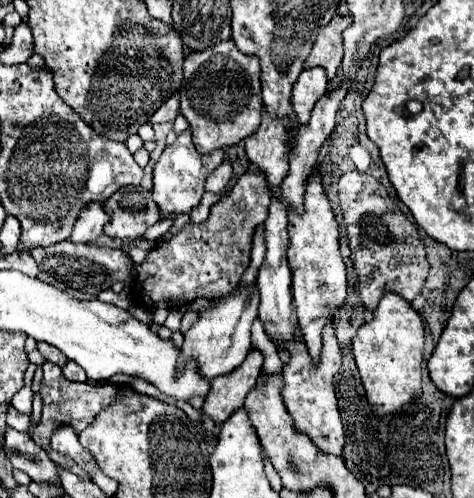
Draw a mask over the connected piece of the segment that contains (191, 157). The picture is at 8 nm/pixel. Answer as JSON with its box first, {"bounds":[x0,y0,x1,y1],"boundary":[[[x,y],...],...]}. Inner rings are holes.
{"bounds":[152,128,224,218],"boundary":[[[192,128],[184,130],[174,144],[166,146],[166,150],[162,152],[160,160],[156,162],[154,168],[154,188],[152,188],[152,196],[156,200],[156,204],[162,210],[162,218],[166,218],[168,214],[180,214],[180,212],[190,212],[194,206],[198,206],[202,194],[204,194],[204,180],[206,176],[222,164],[224,160],[224,150],[218,148],[214,150],[210,156],[202,156],[192,142]]]}

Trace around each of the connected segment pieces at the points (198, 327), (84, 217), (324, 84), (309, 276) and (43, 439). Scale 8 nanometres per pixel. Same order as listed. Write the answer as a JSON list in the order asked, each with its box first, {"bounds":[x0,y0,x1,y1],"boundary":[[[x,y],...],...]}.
[{"bounds":[180,282,260,380],"boundary":[[[238,282],[234,290],[222,298],[212,298],[212,306],[200,310],[196,324],[184,334],[184,344],[182,344],[182,358],[180,362],[194,358],[198,362],[200,372],[212,380],[214,376],[228,374],[234,368],[242,364],[246,358],[250,346],[250,328],[252,322],[258,318],[258,306],[260,306],[260,290],[256,282],[244,284]]]},{"bounds":[70,202,112,244],"boundary":[[[90,202],[78,214],[78,220],[74,224],[74,230],[72,230],[70,240],[72,242],[78,242],[78,244],[90,244],[90,242],[94,242],[104,232],[104,226],[110,220],[112,218],[106,212],[104,202]]]},{"bounds":[292,68,328,124],"boundary":[[[322,68],[304,70],[300,74],[292,92],[292,108],[300,124],[308,124],[314,104],[326,90],[328,90],[328,78]]]},{"bounds":[288,174,346,360],"boundary":[[[314,174],[306,182],[306,212],[302,216],[290,212],[290,248],[288,262],[292,268],[292,296],[298,314],[298,326],[310,350],[310,356],[318,360],[322,348],[322,328],[338,306],[346,300],[346,268],[338,250],[338,224],[334,220],[328,198],[322,192],[320,176]]]},{"bounds":[32,362,118,475],"boundary":[[[44,362],[42,370],[44,370],[44,376],[42,376],[42,382],[40,382],[40,394],[42,394],[42,400],[44,400],[44,408],[42,408],[42,420],[40,420],[40,424],[34,430],[32,440],[46,450],[54,463],[60,464],[76,475],[80,475],[79,473],[83,470],[77,467],[72,459],[68,458],[62,461],[62,454],[50,448],[50,438],[62,426],[72,426],[74,432],[80,434],[82,428],[86,424],[90,424],[100,410],[104,410],[108,404],[112,404],[112,400],[116,400],[118,386],[116,384],[110,384],[110,386],[90,386],[88,382],[78,384],[78,382],[66,380],[62,370],[56,364],[52,364],[52,362]]]}]

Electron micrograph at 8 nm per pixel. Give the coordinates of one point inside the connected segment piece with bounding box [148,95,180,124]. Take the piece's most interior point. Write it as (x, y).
(169, 110)

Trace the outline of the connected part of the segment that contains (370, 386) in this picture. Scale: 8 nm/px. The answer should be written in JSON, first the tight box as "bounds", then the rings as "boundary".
{"bounds":[352,292,424,418],"boundary":[[[386,292],[380,300],[374,318],[366,322],[358,334],[352,338],[352,352],[358,364],[358,372],[366,390],[368,404],[374,408],[376,418],[384,418],[398,410],[408,408],[416,398],[422,394],[422,360],[424,360],[424,322],[422,316],[402,298],[396,294]]]}

